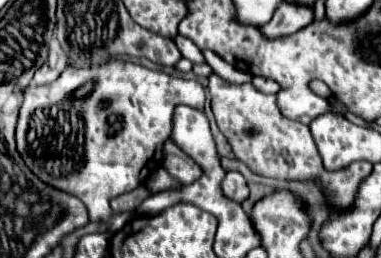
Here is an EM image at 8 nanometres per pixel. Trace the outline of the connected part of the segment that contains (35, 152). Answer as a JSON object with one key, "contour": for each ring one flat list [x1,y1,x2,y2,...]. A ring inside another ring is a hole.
{"contour":[[122,60,84,68,68,64,52,84,30,84,24,90,16,124,16,150,42,182,82,200,91,222,106,222,109,231,116,233,131,220,132,213,114,213,110,200,134,190,161,167,164,140,168,140,172,130,172,112,178,104,204,106,204,88,198,80,186,80]]}

